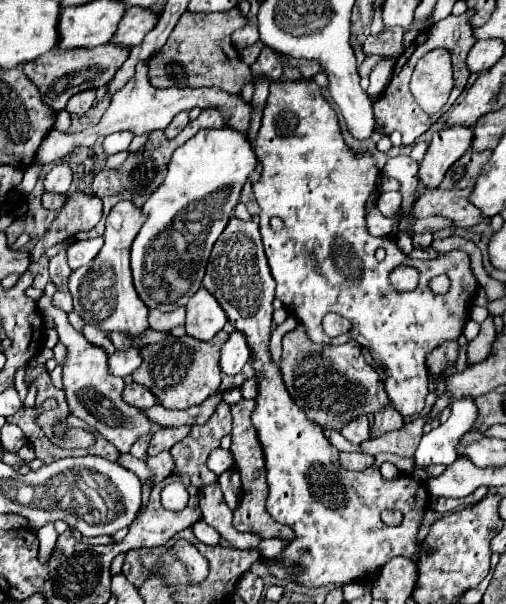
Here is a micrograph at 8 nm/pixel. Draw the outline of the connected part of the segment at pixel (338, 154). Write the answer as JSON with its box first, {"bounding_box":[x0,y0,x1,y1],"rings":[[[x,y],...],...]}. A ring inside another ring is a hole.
{"bounding_box":[254,81,478,417],"rings":[[[284,81],[284,83],[272,83],[270,87],[270,97],[266,101],[266,107],[264,107],[264,117],[262,117],[262,125],[260,125],[260,131],[256,135],[256,151],[258,151],[258,159],[262,163],[262,177],[258,183],[254,183],[254,195],[256,195],[256,201],[260,205],[260,233],[262,233],[262,243],[264,243],[264,251],[266,251],[266,257],[268,257],[268,265],[272,269],[272,277],[276,279],[276,297],[284,303],[284,307],[288,307],[290,311],[288,313],[294,313],[296,319],[306,327],[306,333],[308,337],[314,341],[314,343],[328,343],[328,345],[334,345],[334,343],[344,343],[342,341],[342,335],[340,337],[328,337],[324,331],[322,331],[322,317],[326,313],[338,313],[342,317],[346,317],[350,323],[352,323],[352,329],[348,331],[346,337],[354,339],[356,343],[360,343],[362,347],[366,347],[370,353],[372,353],[372,359],[384,369],[384,387],[386,387],[386,393],[392,401],[392,405],[402,413],[402,417],[412,417],[416,413],[420,413],[424,409],[424,399],[428,395],[428,367],[426,367],[426,355],[430,351],[434,351],[436,347],[440,347],[442,343],[446,341],[456,341],[462,333],[464,333],[464,327],[466,323],[470,321],[470,305],[476,297],[476,291],[478,291],[478,281],[474,277],[474,271],[470,267],[470,257],[464,253],[464,251],[448,251],[448,253],[442,253],[438,255],[436,259],[412,259],[410,255],[406,255],[398,243],[396,243],[396,237],[392,235],[384,235],[384,237],[372,237],[368,235],[368,227],[366,227],[366,205],[368,205],[368,199],[370,195],[378,189],[378,181],[380,181],[380,169],[376,165],[376,157],[372,153],[364,153],[364,155],[356,155],[344,141],[342,137],[342,131],[340,131],[340,125],[338,125],[338,117],[334,113],[334,109],[328,105],[328,101],[322,97],[320,93],[320,87],[314,83],[314,81],[298,81],[298,83],[292,83],[292,81]],[[272,217],[280,217],[284,221],[284,229],[280,233],[274,233],[270,229],[270,219]],[[378,247],[384,247],[386,249],[386,259],[384,261],[376,261],[374,257],[374,251]],[[400,263],[406,263],[406,265],[412,265],[420,271],[420,287],[416,287],[414,291],[406,293],[406,295],[398,295],[392,287],[390,287],[390,281],[388,281],[388,273],[390,269],[394,269],[396,265]],[[436,275],[448,275],[450,277],[450,289],[446,295],[434,295],[428,287],[428,281]]]}

